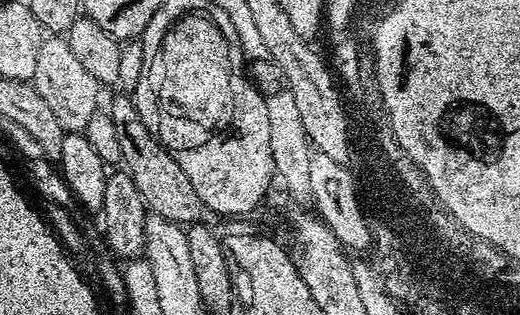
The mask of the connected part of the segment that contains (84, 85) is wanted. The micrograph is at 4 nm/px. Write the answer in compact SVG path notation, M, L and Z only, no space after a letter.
M60 36L47 37L39 48L37 65L34 66L31 85L42 94L46 106L50 106L54 118L64 127L65 133L83 133L86 122L98 110L96 104L100 100L102 86L94 78L94 74L87 73L83 66L79 65L78 58L71 53L67 39Z

